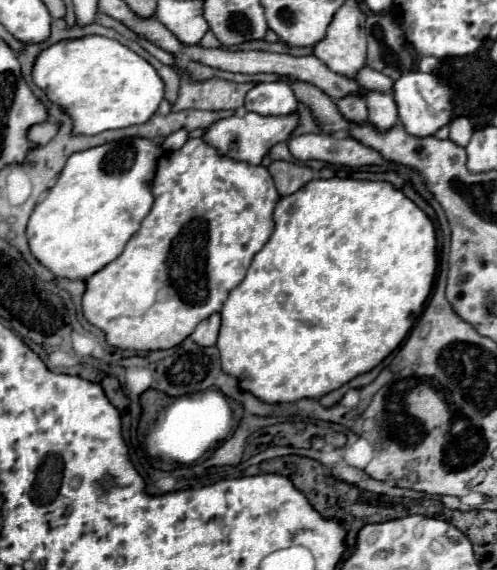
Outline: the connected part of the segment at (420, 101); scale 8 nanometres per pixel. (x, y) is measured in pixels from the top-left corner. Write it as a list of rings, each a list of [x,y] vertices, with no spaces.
[[[410,71],[394,81],[394,101],[398,103],[400,123],[404,125],[406,133],[414,137],[432,137],[440,127],[450,123],[454,111],[454,95],[456,89],[450,85],[450,81],[432,73]]]

